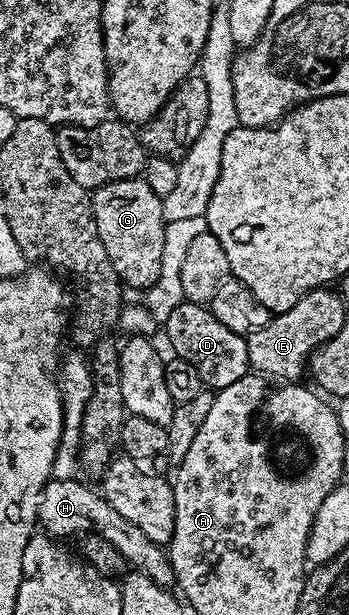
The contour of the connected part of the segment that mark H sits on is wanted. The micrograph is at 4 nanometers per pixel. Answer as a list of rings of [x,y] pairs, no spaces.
[[[52,478],[46,483],[41,493],[38,522],[42,532],[50,538],[64,539],[69,535],[84,534],[87,528],[95,529],[98,536],[107,540],[113,548],[118,549],[125,561],[134,569],[143,572],[160,587],[170,588],[175,582],[174,569],[170,564],[166,550],[155,544],[140,527],[127,521],[113,509],[100,492],[95,492],[79,481]]]

